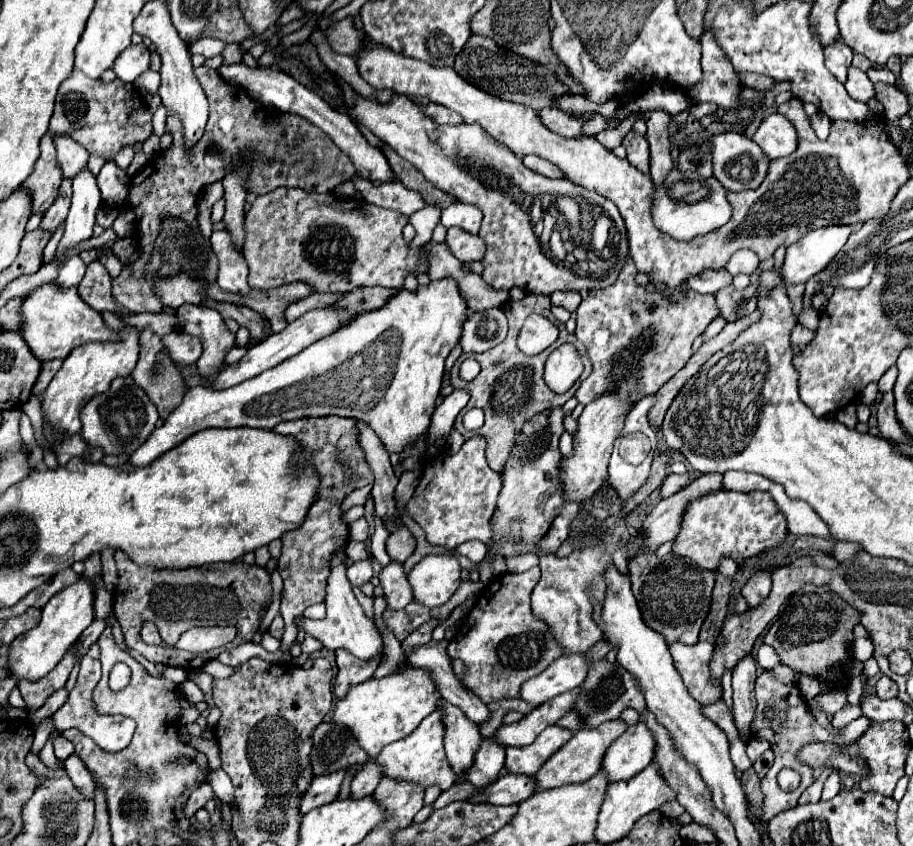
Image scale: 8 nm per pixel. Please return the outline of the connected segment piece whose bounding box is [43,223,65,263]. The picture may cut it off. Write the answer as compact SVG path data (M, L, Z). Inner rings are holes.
M63 223L57 231L52 235L52 238L47 243L44 251L43 251L43 262L48 263L51 262L54 258L57 246L59 241L61 240L65 229L65 223Z

